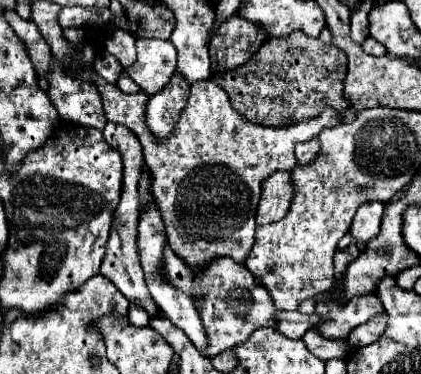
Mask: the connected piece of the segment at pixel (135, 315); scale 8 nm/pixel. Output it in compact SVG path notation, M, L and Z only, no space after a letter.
M131 304L131 310L129 310L129 324L131 326L149 326L149 316L145 314L145 310L137 310L137 306Z

